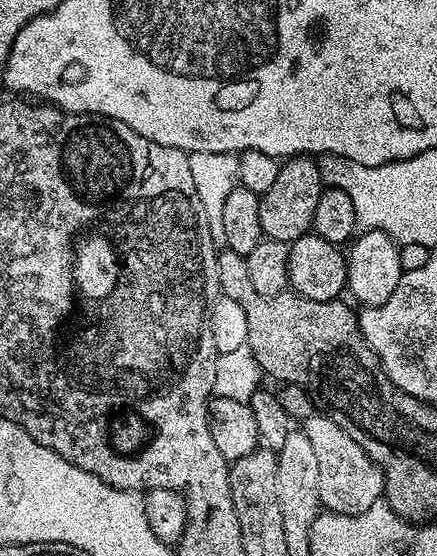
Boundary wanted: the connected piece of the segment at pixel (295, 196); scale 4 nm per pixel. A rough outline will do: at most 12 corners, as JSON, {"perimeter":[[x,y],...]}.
{"perimeter":[[315,157],[281,165],[260,195],[265,239],[309,233],[325,188]]}

